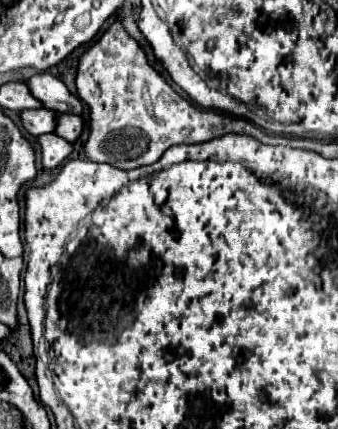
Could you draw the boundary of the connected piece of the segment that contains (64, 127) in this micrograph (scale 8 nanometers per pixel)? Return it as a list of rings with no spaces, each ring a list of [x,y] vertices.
[[[57,114],[57,128],[55,134],[65,138],[67,142],[73,142],[79,138],[83,130],[83,118],[77,114]]]

